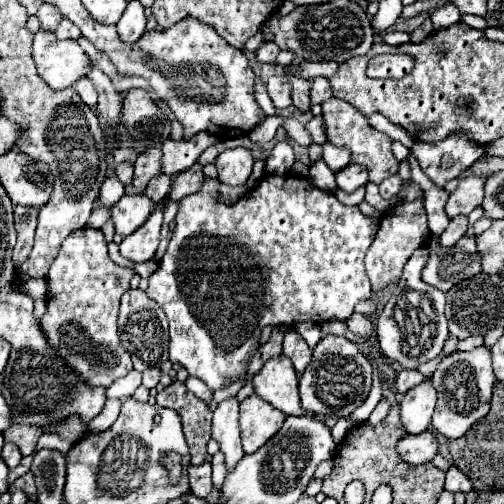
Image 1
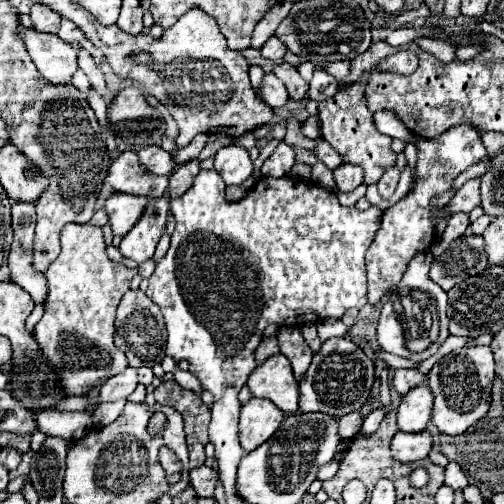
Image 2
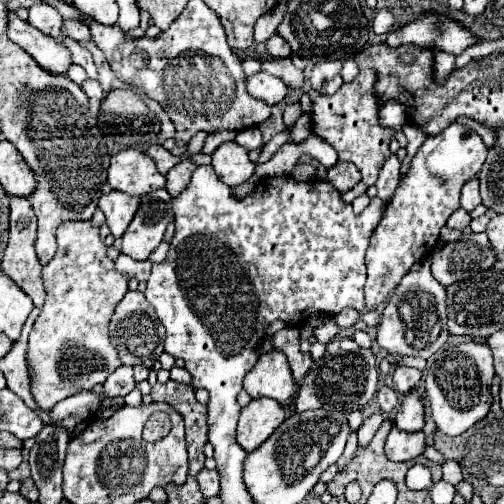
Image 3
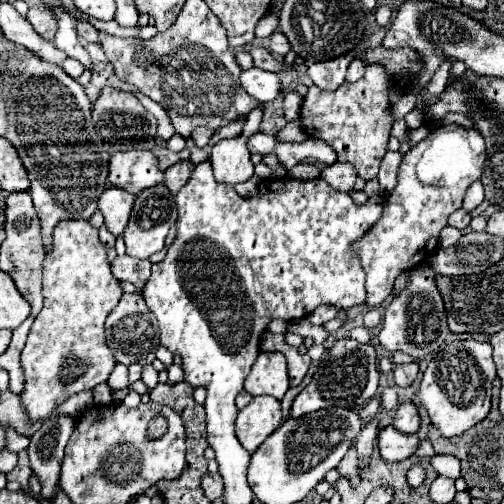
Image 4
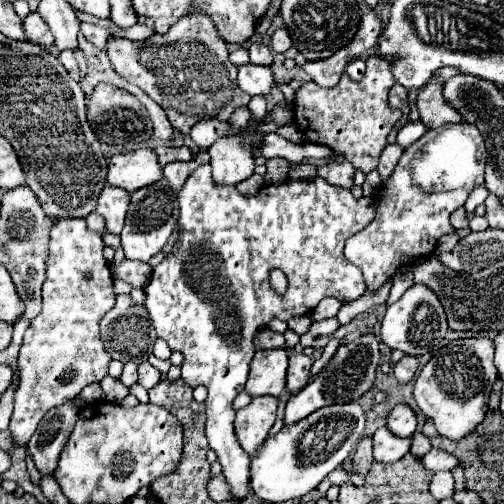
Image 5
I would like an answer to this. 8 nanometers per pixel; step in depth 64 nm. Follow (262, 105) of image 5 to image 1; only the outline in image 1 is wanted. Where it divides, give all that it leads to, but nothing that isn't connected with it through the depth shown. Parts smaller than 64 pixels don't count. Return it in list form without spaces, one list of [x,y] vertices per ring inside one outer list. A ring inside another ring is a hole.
[[[232,148],[232,150],[220,152],[214,164],[218,168],[218,178],[222,184],[240,186],[248,180],[254,158],[246,148]]]

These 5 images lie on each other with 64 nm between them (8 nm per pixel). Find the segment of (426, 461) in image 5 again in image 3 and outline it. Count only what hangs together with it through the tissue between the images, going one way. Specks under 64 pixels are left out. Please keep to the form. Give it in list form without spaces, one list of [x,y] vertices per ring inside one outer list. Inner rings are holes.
[[[444,460],[442,462],[442,472],[444,472],[444,480],[450,484],[458,484],[462,480],[462,472],[460,472],[460,464],[456,460]]]

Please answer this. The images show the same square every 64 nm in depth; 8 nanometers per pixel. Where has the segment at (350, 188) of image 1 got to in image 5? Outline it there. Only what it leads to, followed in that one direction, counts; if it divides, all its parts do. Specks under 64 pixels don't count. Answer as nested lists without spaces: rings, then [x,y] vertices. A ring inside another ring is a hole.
[[[330,162],[326,166],[318,168],[318,176],[322,176],[324,180],[328,180],[334,186],[342,186],[342,188],[352,188],[354,186],[354,166],[350,162]]]

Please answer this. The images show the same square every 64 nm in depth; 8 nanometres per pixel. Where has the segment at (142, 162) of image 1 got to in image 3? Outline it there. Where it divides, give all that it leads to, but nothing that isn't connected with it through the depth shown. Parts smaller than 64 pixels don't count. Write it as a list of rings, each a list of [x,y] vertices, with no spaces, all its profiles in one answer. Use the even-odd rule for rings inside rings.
[[[150,146],[150,148],[146,150],[146,154],[154,158],[156,168],[158,168],[158,172],[162,172],[162,174],[166,174],[172,166],[176,166],[180,160],[186,158],[186,154],[172,154],[172,152],[168,152],[166,148],[162,148],[162,146]]]

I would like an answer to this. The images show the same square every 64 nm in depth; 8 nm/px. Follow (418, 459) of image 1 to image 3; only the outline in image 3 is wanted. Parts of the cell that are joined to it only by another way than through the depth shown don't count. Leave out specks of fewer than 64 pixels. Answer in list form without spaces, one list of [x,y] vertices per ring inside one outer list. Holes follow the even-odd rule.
[[[392,426],[392,432],[388,434],[388,440],[384,444],[384,452],[388,460],[406,462],[420,456],[424,446],[426,446],[424,432],[402,432]]]

